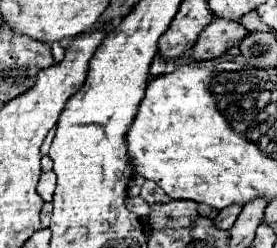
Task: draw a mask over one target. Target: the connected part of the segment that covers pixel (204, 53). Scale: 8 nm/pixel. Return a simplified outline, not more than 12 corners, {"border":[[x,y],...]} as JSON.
{"border":[[214,19],[198,37],[190,57],[208,61],[240,45],[242,23]]}

